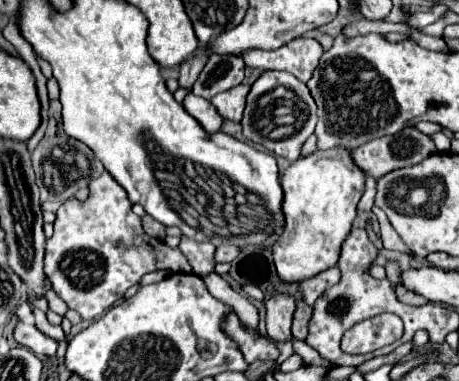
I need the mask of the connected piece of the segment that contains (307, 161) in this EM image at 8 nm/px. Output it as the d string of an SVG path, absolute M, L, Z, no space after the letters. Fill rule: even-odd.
M348 148L316 150L298 158L282 176L286 226L272 246L274 266L284 282L302 282L336 266L340 246L356 218L356 206L364 194L366 174L356 166Z

